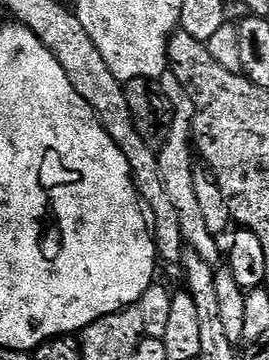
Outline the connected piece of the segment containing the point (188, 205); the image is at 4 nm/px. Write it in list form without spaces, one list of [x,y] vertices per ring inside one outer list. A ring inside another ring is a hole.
[[[171,73],[164,74],[158,81],[159,90],[163,98],[168,98],[167,106],[176,110],[176,116],[171,116],[166,127],[166,134],[158,148],[160,157],[160,172],[162,173],[162,185],[166,185],[166,193],[174,209],[178,209],[178,221],[182,225],[185,244],[191,245],[200,252],[201,257],[207,263],[216,265],[222,259],[222,247],[218,244],[217,236],[206,229],[206,221],[202,218],[202,208],[198,205],[198,189],[196,188],[197,160],[194,158],[194,140],[192,137],[192,116],[194,112],[194,101],[188,96],[188,91],[178,81],[178,77]],[[165,95],[165,96],[164,96]],[[192,155],[193,159],[192,160]],[[196,162],[196,163],[195,163]]]

